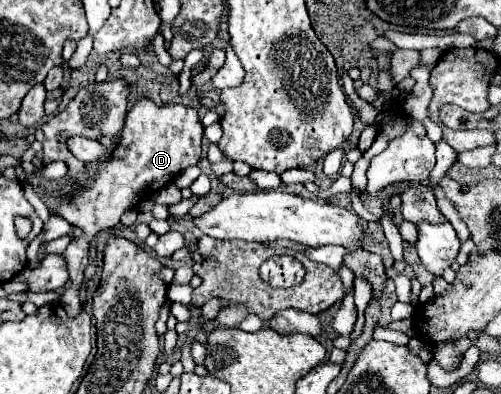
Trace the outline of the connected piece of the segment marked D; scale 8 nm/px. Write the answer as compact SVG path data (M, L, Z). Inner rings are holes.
M138 98L128 110L126 128L120 136L120 146L114 148L110 160L102 162L94 180L82 182L84 188L66 194L56 208L56 212L70 224L82 228L80 240L72 240L64 250L70 280L82 284L84 268L88 266L88 246L98 230L114 228L120 224L120 216L126 210L138 206L142 198L154 196L166 184L170 184L184 168L196 166L202 158L202 122L194 108L176 106L156 106L150 98Z

